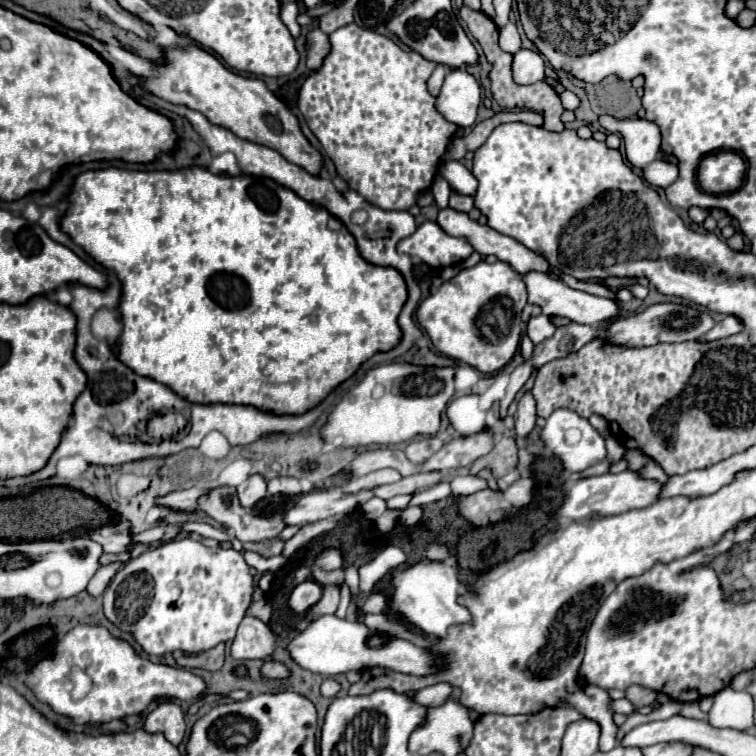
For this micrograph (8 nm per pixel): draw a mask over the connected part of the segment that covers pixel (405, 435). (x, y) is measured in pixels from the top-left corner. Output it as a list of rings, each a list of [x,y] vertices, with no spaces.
[[[388,363],[388,365],[380,365],[380,367],[374,367],[366,373],[366,377],[332,409],[330,417],[328,417],[328,423],[322,427],[322,437],[326,443],[332,443],[336,439],[342,441],[342,447],[366,447],[366,445],[398,445],[398,443],[404,443],[404,441],[410,441],[418,435],[436,435],[438,429],[440,429],[440,423],[442,423],[442,413],[446,411],[448,403],[452,401],[454,397],[454,367],[420,367],[420,365],[412,365],[412,363]]]

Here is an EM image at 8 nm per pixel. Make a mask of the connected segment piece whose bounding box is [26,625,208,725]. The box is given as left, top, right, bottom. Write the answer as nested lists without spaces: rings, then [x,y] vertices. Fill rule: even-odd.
[[[76,625],[62,641],[54,645],[52,659],[40,661],[28,675],[28,685],[38,695],[40,701],[48,703],[54,711],[72,717],[76,723],[104,723],[110,719],[122,719],[124,715],[142,713],[150,701],[158,697],[170,697],[180,701],[192,701],[206,693],[206,683],[202,677],[188,673],[186,669],[176,669],[168,665],[156,665],[148,659],[134,655],[134,649],[116,637],[112,637],[104,627]],[[70,667],[78,667],[92,679],[92,689],[82,699],[70,697]]]

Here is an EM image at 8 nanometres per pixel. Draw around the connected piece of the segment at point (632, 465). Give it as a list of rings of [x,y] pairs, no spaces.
[[[626,449],[624,459],[626,459],[630,471],[640,471],[640,469],[644,469],[652,461],[648,455],[644,455],[642,451],[636,451],[636,449]]]

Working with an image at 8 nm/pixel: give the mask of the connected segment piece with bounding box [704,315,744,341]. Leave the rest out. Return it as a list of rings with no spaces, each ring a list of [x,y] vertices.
[[[728,315],[726,319],[718,321],[716,327],[712,331],[706,333],[704,341],[714,341],[714,339],[722,339],[722,337],[728,337],[728,335],[734,335],[734,333],[740,333],[744,329],[744,325],[740,323],[740,319]]]

